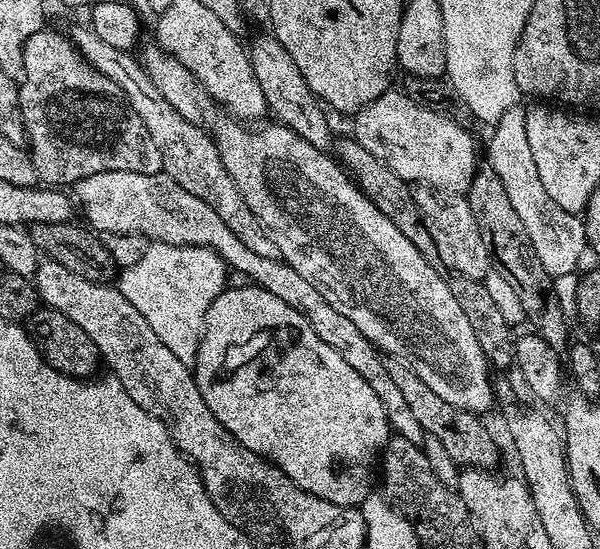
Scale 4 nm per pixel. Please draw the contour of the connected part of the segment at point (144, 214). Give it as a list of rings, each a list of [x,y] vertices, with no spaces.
[[[136,171],[97,173],[77,181],[72,187],[72,197],[80,213],[86,216],[84,218],[85,224],[99,234],[138,234],[150,243],[204,245],[213,253],[219,253],[233,272],[235,269],[236,272],[243,273],[246,276],[243,278],[247,282],[259,285],[264,291],[272,291],[272,295],[276,295],[276,299],[284,299],[284,303],[288,303],[288,307],[300,311],[300,315],[304,315],[304,319],[308,319],[308,323],[312,323],[316,335],[320,335],[320,339],[324,339],[324,343],[328,343],[328,347],[340,351],[340,355],[344,355],[344,363],[348,363],[348,367],[360,371],[360,375],[370,384],[372,391],[376,391],[376,395],[380,395],[380,403],[384,403],[384,411],[390,420],[391,430],[397,436],[408,439],[408,443],[423,444],[424,434],[420,423],[416,423],[416,415],[412,415],[412,410],[408,408],[408,403],[404,400],[404,394],[400,392],[400,387],[396,387],[396,383],[392,383],[392,375],[388,375],[386,362],[380,356],[379,350],[362,333],[360,327],[356,327],[356,323],[352,323],[352,319],[348,319],[348,315],[340,315],[340,311],[336,311],[336,307],[332,307],[328,303],[328,299],[324,299],[324,295],[320,295],[316,286],[308,283],[308,279],[304,279],[304,275],[296,275],[296,271],[292,271],[292,267],[287,265],[285,261],[279,258],[261,258],[248,251],[248,248],[244,247],[239,239],[236,239],[232,231],[225,226],[224,220],[216,215],[216,211],[208,203],[196,199],[196,196],[184,191],[183,187],[167,177],[164,172],[156,175],[140,175]]]

